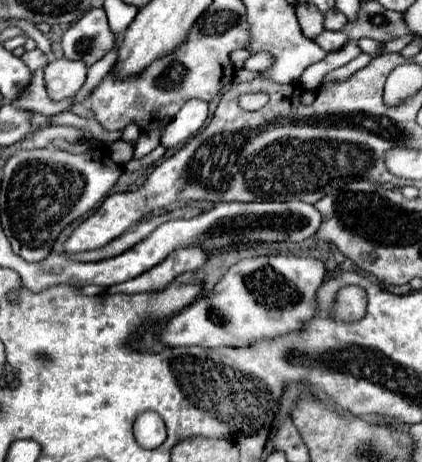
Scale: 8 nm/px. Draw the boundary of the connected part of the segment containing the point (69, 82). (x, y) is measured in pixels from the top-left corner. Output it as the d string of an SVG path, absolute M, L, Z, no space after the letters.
M70 59L52 61L44 69L44 81L46 81L48 97L52 101L74 97L86 81L86 65L82 65L80 61L70 61Z

